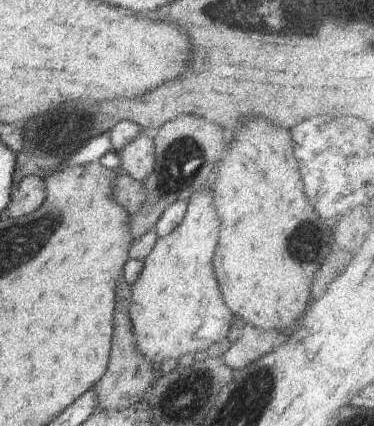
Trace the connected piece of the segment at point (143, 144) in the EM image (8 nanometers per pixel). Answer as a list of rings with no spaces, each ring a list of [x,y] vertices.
[[[140,132],[131,144],[120,152],[120,171],[138,182],[144,182],[155,168],[154,140]]]

